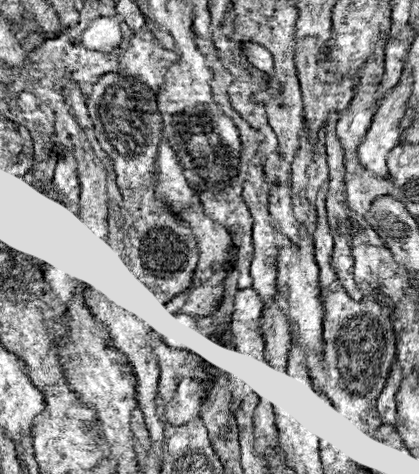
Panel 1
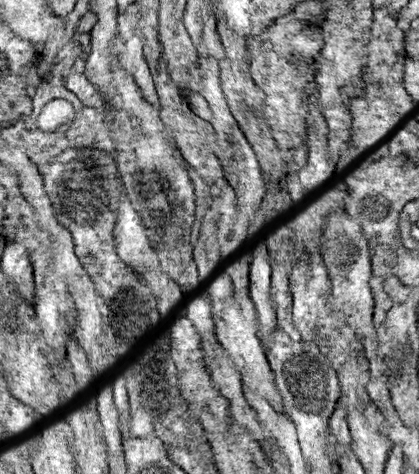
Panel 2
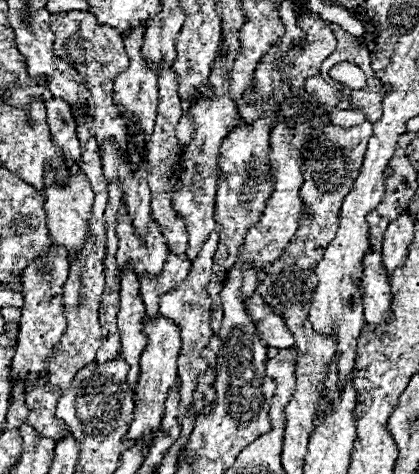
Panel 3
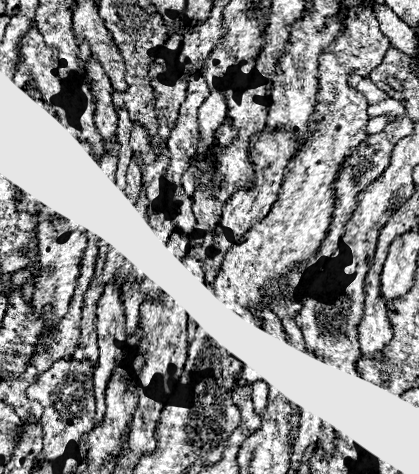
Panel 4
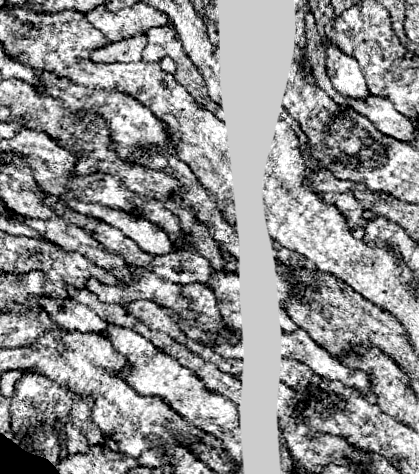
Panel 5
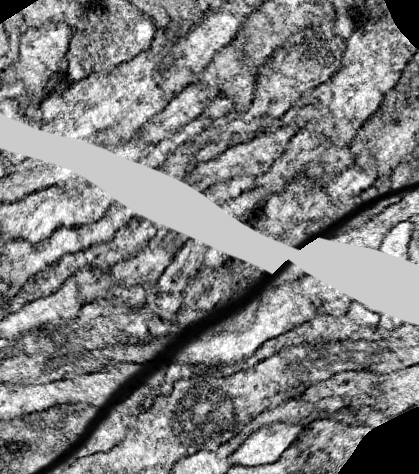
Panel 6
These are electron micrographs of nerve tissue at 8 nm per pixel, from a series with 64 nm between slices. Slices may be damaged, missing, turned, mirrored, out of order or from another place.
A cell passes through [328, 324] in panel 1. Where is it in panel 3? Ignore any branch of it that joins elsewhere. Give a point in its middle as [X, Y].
[98, 407]

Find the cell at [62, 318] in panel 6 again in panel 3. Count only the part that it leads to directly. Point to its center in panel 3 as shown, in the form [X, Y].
[134, 340]

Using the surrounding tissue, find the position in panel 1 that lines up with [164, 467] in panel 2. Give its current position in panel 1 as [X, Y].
[206, 455]

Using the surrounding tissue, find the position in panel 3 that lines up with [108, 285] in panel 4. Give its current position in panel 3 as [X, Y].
[123, 293]

